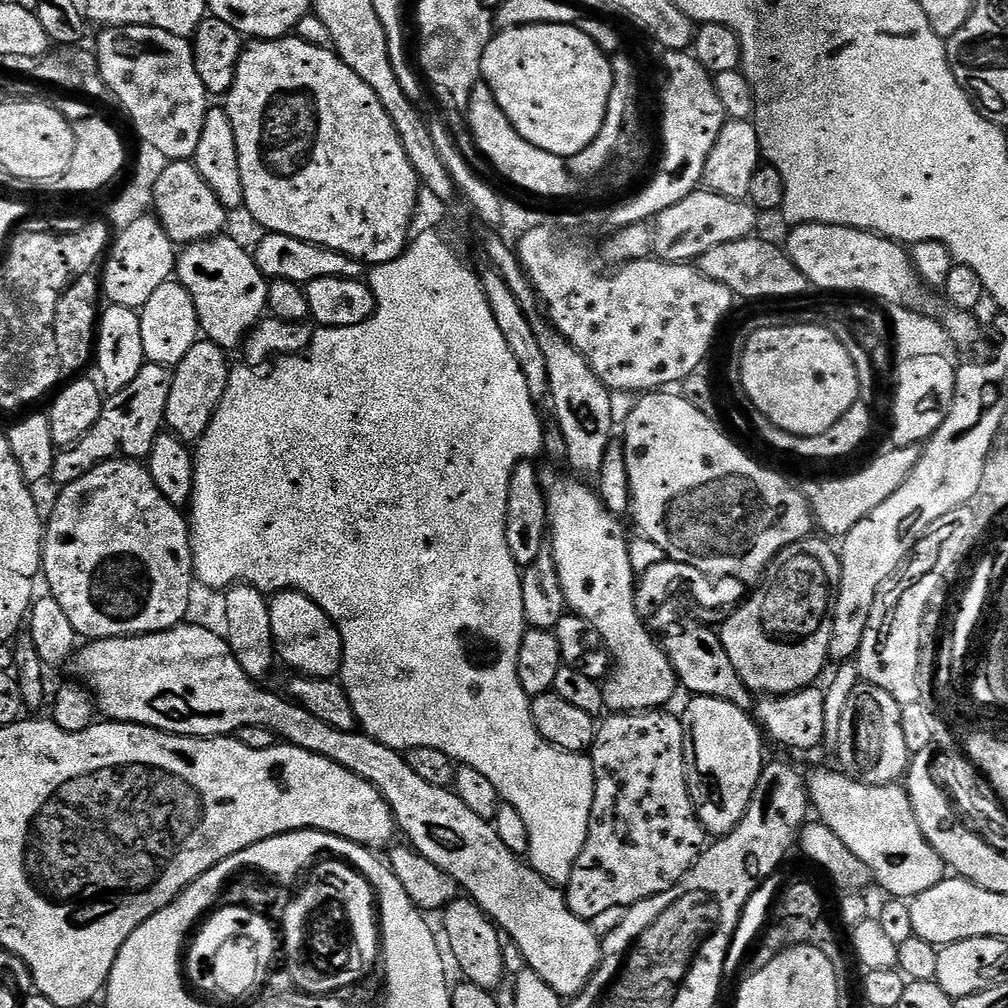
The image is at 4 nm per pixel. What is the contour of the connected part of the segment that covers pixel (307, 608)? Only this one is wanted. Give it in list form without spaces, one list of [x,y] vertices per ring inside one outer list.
[[[278,592],[269,603],[275,655],[285,660],[293,673],[313,680],[339,677],[344,661],[344,643],[336,623],[310,597],[301,592]]]

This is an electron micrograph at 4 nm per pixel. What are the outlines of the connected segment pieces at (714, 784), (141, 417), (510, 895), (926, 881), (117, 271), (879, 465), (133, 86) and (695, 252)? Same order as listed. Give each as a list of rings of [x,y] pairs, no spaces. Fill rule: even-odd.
[[[692,696],[689,701],[682,711],[688,734],[688,789],[705,832],[723,838],[739,826],[750,806],[766,767],[766,740],[759,723],[734,702],[709,696]]]
[[[145,363],[144,369],[126,386],[126,390],[111,393],[105,399],[104,409],[94,422],[94,426],[85,436],[70,448],[57,451],[56,461],[51,479],[59,486],[78,482],[90,470],[108,460],[134,460],[143,461],[152,452],[157,436],[165,427],[164,415],[166,402],[170,398],[172,385],[172,368],[164,368],[160,364]]]
[[[185,622],[169,632],[85,643],[75,653],[75,664],[77,674],[88,683],[87,691],[94,697],[97,709],[103,715],[105,712],[109,721],[144,724],[160,732],[171,732],[173,736],[232,736],[242,728],[268,728],[281,741],[310,754],[330,758],[330,762],[338,762],[338,766],[350,770],[358,778],[370,781],[390,806],[397,829],[408,835],[407,843],[421,856],[434,862],[434,866],[450,874],[450,878],[454,878],[463,891],[464,888],[468,891],[465,893],[492,919],[501,933],[516,943],[517,950],[528,963],[525,965],[538,978],[542,978],[546,986],[553,988],[562,998],[575,998],[591,982],[602,955],[602,940],[599,935],[596,937],[592,929],[595,927],[572,913],[567,895],[557,885],[543,880],[521,857],[502,846],[495,823],[478,818],[478,814],[474,814],[474,810],[470,810],[470,806],[466,806],[466,802],[462,802],[452,788],[439,788],[430,786],[430,782],[422,782],[422,778],[410,770],[407,759],[393,748],[379,744],[360,730],[334,730],[334,726],[326,726],[322,718],[314,718],[314,714],[310,714],[302,705],[259,688],[261,685],[243,672],[227,639]]]
[[[835,771],[816,772],[812,777],[807,777],[808,799],[815,815],[816,812],[820,815],[817,817],[823,824],[834,830],[834,834],[838,834],[838,838],[846,842],[847,848],[858,854],[862,862],[866,862],[872,872],[873,881],[877,885],[881,884],[892,898],[911,898],[930,890],[930,886],[938,886],[938,882],[945,879],[946,865],[944,859],[934,850],[934,846],[930,846],[930,842],[922,834],[922,826],[918,826],[918,818],[914,818],[907,791],[896,784],[887,784],[882,788],[866,786],[845,776],[843,771]]]
[[[137,215],[129,227],[120,230],[116,236],[117,240],[115,237],[103,261],[102,292],[108,304],[139,310],[146,302],[150,302],[158,286],[167,284],[173,279],[178,255],[177,245],[173,244],[159,220],[148,216]]]
[[[916,446],[893,447],[891,451],[882,453],[873,464],[866,465],[861,472],[856,472],[845,480],[812,480],[808,485],[803,485],[804,498],[812,509],[819,531],[821,528],[825,537],[843,538],[851,528],[858,526],[858,522],[862,522],[862,518],[878,510],[878,506],[882,506],[882,502],[886,502],[886,498],[890,498],[890,494],[894,494],[898,486],[906,482],[906,478],[910,478],[914,466],[918,466],[920,461],[921,449]]]
[[[130,24],[125,28],[103,29],[96,44],[94,55],[99,62],[99,70],[107,88],[111,90],[115,101],[122,104],[140,136],[142,142],[155,146],[166,156],[169,162],[189,160],[196,155],[202,128],[210,107],[210,97],[202,78],[198,75],[194,62],[192,43],[185,37],[171,34],[157,27]]]
[[[697,190],[691,192],[682,202],[657,212],[652,224],[655,259],[665,264],[687,264],[699,261],[706,250],[714,246],[726,246],[728,242],[747,240],[756,228],[758,213],[747,200],[726,198],[717,192]]]

